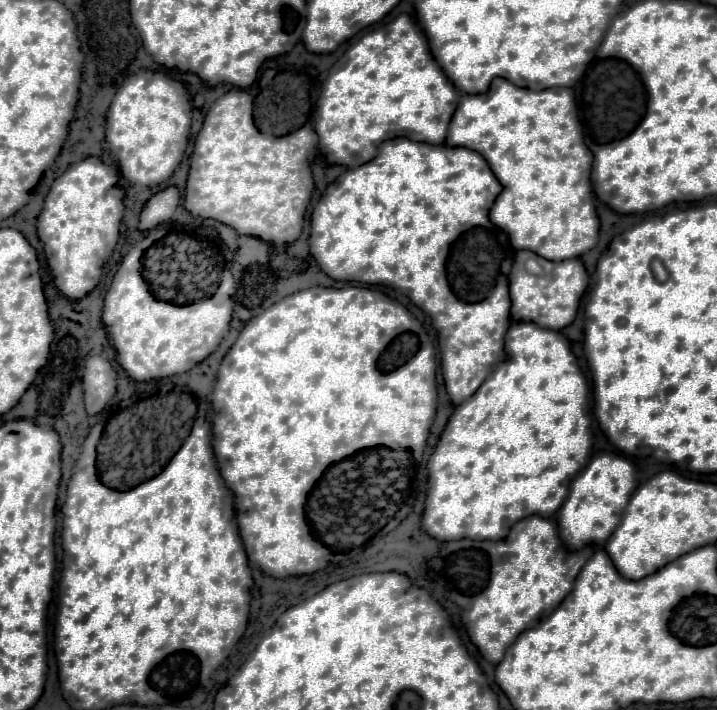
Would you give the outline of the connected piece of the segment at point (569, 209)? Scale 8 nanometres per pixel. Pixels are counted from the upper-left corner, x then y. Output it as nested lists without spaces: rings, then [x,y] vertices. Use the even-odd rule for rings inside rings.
[[[496,78],[492,80],[488,92],[466,94],[460,100],[460,106],[456,108],[452,124],[448,128],[446,144],[478,150],[492,166],[504,190],[490,210],[490,220],[510,236],[510,244],[516,250],[526,248],[548,260],[566,260],[578,258],[594,248],[600,230],[594,192],[590,192],[594,156],[584,144],[582,126],[576,116],[574,96],[570,88],[546,88],[534,92],[528,88],[518,88],[504,78]]]

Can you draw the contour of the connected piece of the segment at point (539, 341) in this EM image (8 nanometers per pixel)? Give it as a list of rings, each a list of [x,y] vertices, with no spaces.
[[[514,322],[512,328],[506,334],[506,352],[508,360],[500,362],[496,370],[484,380],[484,384],[462,404],[453,406],[454,410],[449,417],[443,431],[438,435],[439,440],[435,446],[434,454],[428,460],[428,498],[426,498],[426,508],[422,516],[422,526],[424,530],[438,538],[438,540],[458,540],[458,538],[472,538],[472,540],[502,540],[508,534],[508,524],[530,516],[530,514],[540,514],[540,516],[554,516],[558,508],[564,504],[570,482],[572,478],[588,464],[590,460],[590,448],[592,448],[592,432],[590,432],[590,416],[588,416],[588,384],[578,368],[576,356],[572,354],[570,342],[564,334],[548,328],[540,328],[534,322]]]

